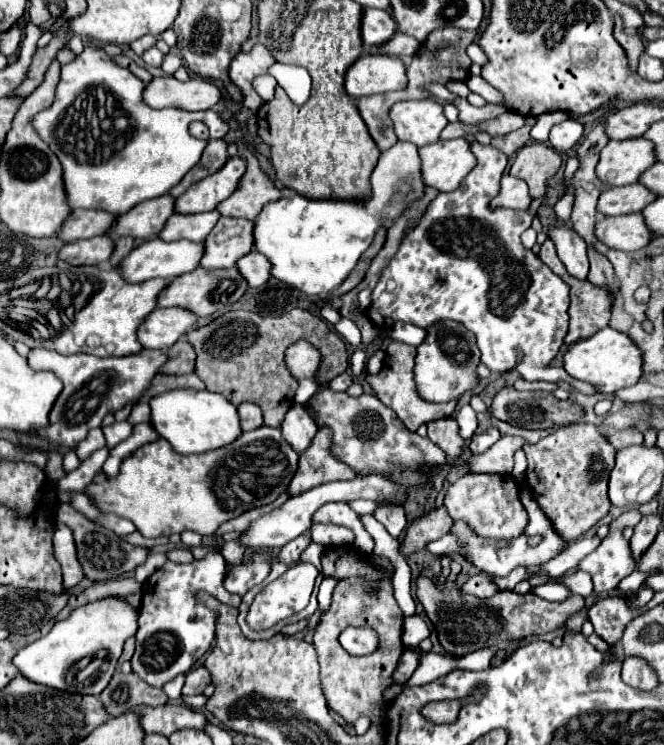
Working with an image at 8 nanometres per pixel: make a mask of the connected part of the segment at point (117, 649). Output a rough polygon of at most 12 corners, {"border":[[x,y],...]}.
{"border":[[109,597],[75,609],[13,665],[33,683],[99,695],[135,631]]}

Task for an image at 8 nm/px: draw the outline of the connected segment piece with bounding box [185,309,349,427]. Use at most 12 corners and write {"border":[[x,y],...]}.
{"border":[[303,309],[229,311],[187,341],[195,373],[279,427],[297,379],[285,351],[321,351],[319,383],[347,369],[343,339]]}

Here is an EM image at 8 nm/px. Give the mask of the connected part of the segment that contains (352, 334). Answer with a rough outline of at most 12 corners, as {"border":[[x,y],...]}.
{"border":[[351,319],[335,325],[347,343],[361,345],[361,333]]}

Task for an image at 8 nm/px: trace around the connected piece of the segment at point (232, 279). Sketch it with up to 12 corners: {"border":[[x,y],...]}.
{"border":[[235,269],[183,273],[167,283],[157,307],[209,317],[247,289]]}

